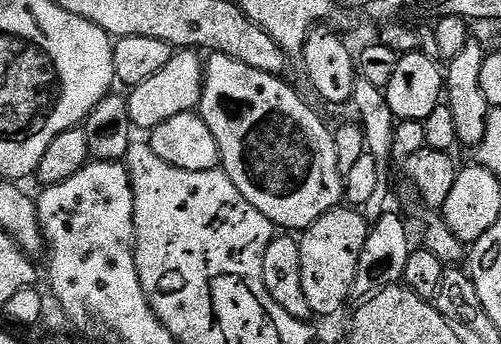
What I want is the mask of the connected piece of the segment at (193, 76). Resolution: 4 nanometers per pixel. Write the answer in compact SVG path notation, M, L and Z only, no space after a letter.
M194 49L175 50L160 73L155 73L148 77L148 81L132 88L128 95L127 111L131 123L139 132L149 133L156 125L168 121L168 117L180 117L180 113L194 111L201 104L204 59L198 55L201 54Z

